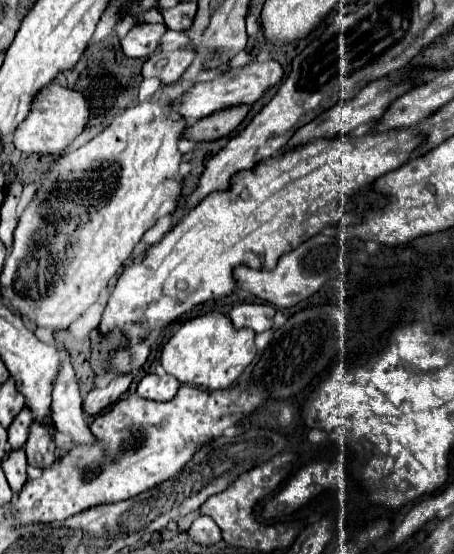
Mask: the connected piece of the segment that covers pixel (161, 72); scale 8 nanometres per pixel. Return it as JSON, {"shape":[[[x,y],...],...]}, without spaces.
{"shape":[[[180,47],[174,51],[156,51],[156,55],[152,55],[144,63],[142,75],[144,77],[158,75],[164,85],[176,83],[182,77],[182,73],[190,67],[194,57],[196,57],[196,51],[188,47]]]}

